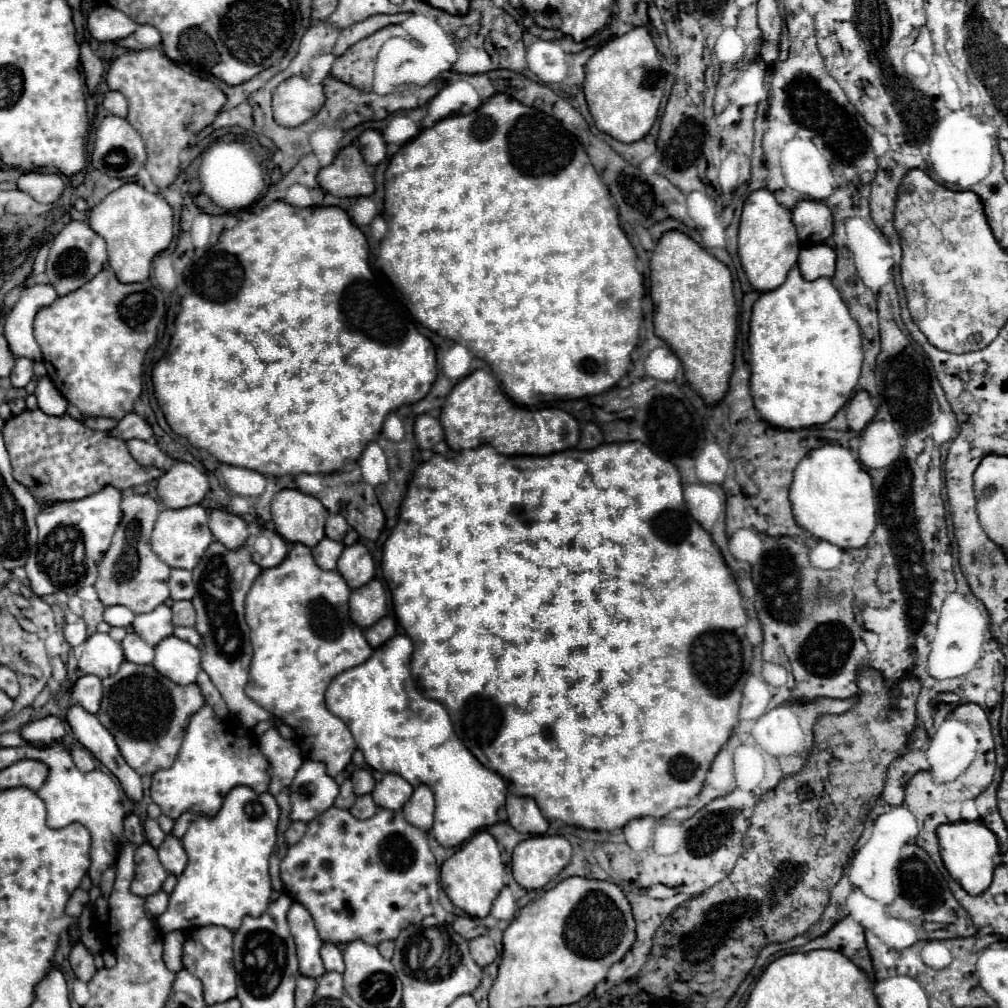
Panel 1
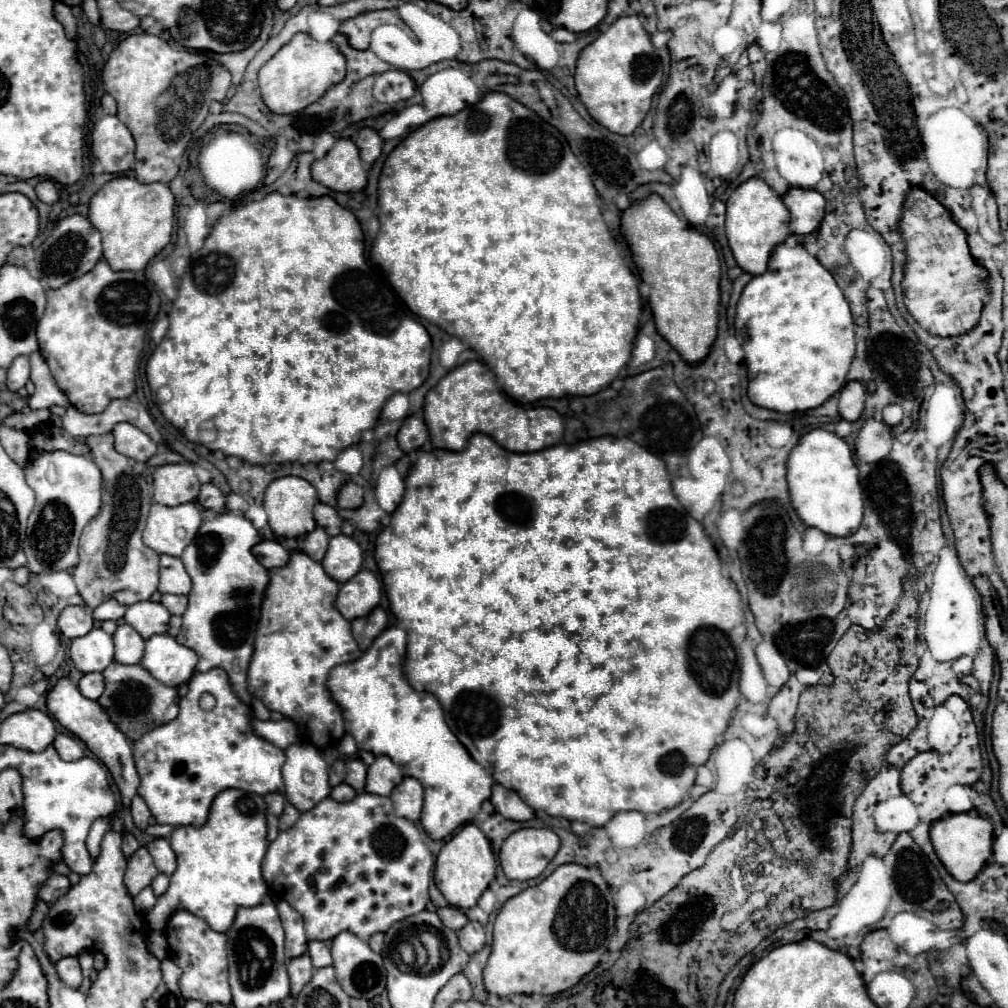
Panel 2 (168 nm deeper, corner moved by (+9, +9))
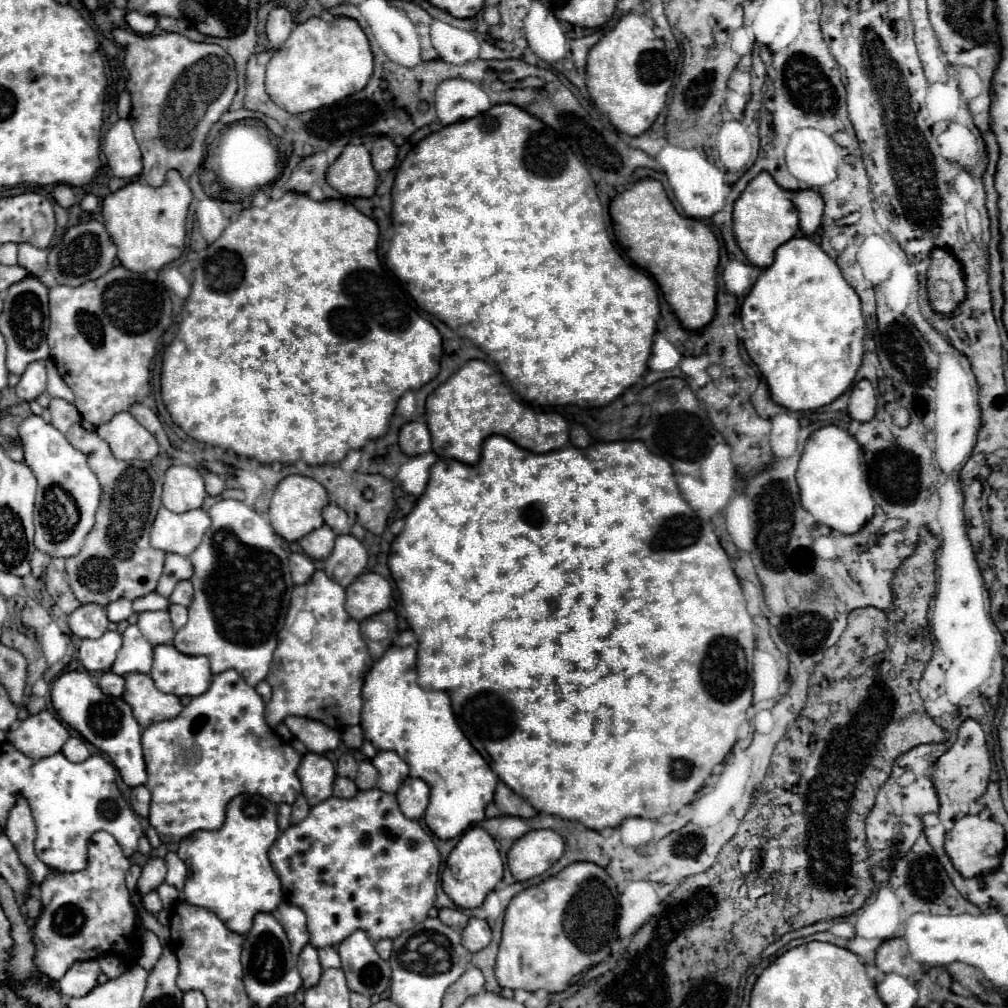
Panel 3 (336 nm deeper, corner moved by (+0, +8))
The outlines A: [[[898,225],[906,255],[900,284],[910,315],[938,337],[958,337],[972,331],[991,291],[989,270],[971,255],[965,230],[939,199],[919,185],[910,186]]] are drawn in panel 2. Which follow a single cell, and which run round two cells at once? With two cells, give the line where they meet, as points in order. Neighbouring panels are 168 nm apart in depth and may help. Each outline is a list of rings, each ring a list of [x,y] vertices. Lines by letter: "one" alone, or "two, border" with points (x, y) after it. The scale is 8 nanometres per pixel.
A: one

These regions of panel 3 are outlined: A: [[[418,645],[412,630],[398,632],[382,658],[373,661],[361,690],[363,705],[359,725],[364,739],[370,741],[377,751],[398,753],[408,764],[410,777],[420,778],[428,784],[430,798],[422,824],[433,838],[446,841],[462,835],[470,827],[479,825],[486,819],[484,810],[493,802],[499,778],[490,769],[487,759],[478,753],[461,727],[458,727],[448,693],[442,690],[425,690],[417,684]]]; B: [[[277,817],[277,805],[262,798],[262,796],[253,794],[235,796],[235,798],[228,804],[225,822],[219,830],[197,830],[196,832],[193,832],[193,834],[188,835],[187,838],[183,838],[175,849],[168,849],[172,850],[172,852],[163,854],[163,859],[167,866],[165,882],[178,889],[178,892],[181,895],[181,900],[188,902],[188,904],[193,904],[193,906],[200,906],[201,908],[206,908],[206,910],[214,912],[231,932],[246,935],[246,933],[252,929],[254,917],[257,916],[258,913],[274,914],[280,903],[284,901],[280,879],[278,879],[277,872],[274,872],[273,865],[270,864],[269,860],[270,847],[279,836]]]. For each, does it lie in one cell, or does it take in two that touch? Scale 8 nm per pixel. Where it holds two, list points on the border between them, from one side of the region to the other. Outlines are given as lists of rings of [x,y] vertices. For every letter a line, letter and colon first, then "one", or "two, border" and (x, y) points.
A: one
B: two, border (175, 849), (177, 855), (188, 869), (181, 894)

